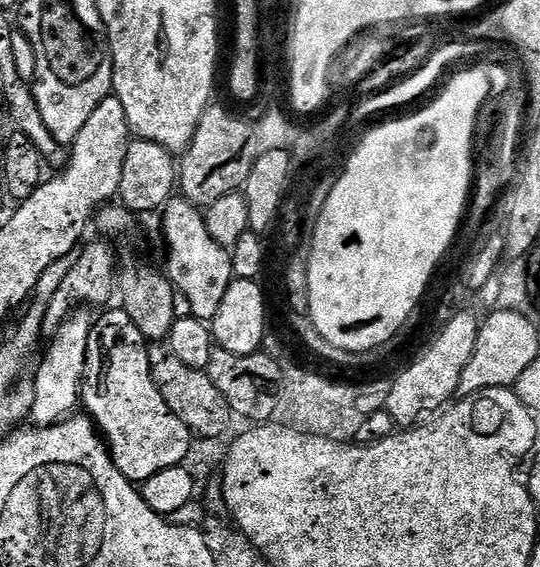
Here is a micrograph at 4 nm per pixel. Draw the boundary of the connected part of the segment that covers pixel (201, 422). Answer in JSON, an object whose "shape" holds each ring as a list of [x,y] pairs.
{"shape":[[[162,343],[149,346],[150,374],[160,391],[164,395],[164,403],[168,403],[170,410],[190,428],[191,434],[198,439],[218,439],[230,425],[232,414],[224,395],[216,391],[216,383],[205,371],[190,369],[188,363],[180,363],[176,355],[172,355],[169,348]]]}

